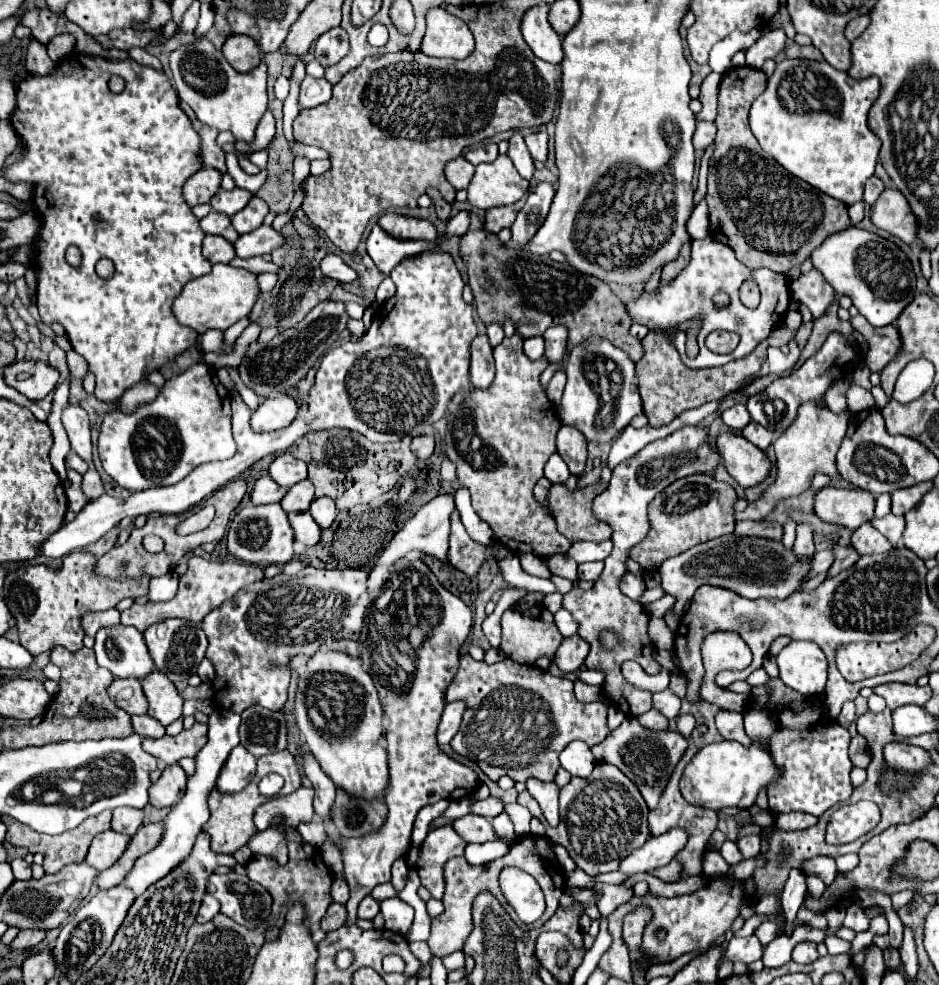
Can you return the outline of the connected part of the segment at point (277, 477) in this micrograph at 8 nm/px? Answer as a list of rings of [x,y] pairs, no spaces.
[[[283,453],[269,465],[269,475],[277,485],[289,489],[297,481],[303,481],[307,477],[307,465],[295,459],[291,453]]]

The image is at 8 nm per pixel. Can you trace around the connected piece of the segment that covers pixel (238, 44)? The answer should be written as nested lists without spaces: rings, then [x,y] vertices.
[[[249,35],[227,37],[223,43],[223,55],[239,73],[249,73],[261,61],[261,51]]]

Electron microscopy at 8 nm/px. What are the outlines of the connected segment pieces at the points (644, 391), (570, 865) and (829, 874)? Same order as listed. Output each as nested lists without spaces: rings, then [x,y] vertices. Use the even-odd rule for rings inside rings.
[[[649,331],[645,339],[641,339],[641,345],[645,349],[641,361],[637,363],[637,379],[639,379],[639,393],[643,399],[643,411],[649,419],[649,425],[663,427],[669,425],[677,415],[681,415],[687,409],[701,407],[707,401],[717,401],[727,397],[733,391],[743,389],[757,377],[763,377],[769,373],[767,365],[767,341],[761,341],[761,345],[749,353],[743,359],[737,359],[733,363],[727,363],[725,367],[713,367],[713,369],[701,369],[693,371],[681,363],[679,353],[673,349],[669,339],[663,333]]]
[[[555,845],[555,847],[553,847],[553,851],[555,851],[555,855],[557,855],[559,865],[561,865],[565,871],[575,871],[575,869],[577,869],[577,865],[573,863],[573,859],[571,859],[571,855],[565,851],[565,847]]]
[[[817,857],[817,859],[809,859],[809,863],[801,863],[801,871],[821,875],[825,885],[831,885],[837,875],[837,865],[833,857]]]

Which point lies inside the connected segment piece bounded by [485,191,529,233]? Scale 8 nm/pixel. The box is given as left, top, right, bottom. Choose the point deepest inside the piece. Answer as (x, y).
(498, 217)

